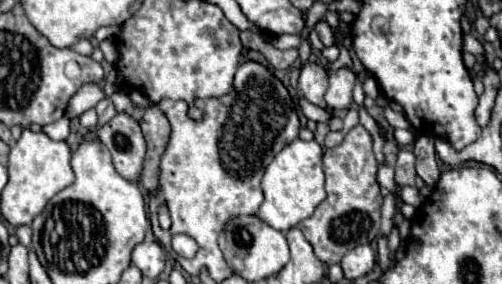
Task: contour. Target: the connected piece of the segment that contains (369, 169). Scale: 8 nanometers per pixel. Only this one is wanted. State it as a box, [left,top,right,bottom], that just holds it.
[297,123,383,265]

